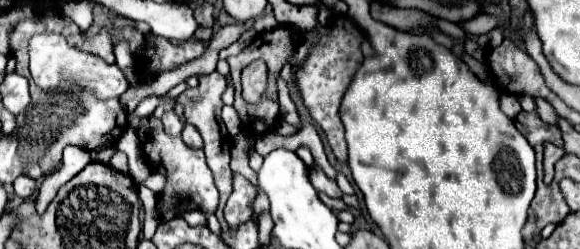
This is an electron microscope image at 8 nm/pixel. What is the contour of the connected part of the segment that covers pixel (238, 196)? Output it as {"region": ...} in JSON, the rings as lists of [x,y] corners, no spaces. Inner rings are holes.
{"region":[[[233,175],[233,193],[227,199],[225,205],[225,221],[229,223],[231,229],[237,229],[241,223],[253,217],[249,205],[255,199],[257,189],[241,175]]]}

